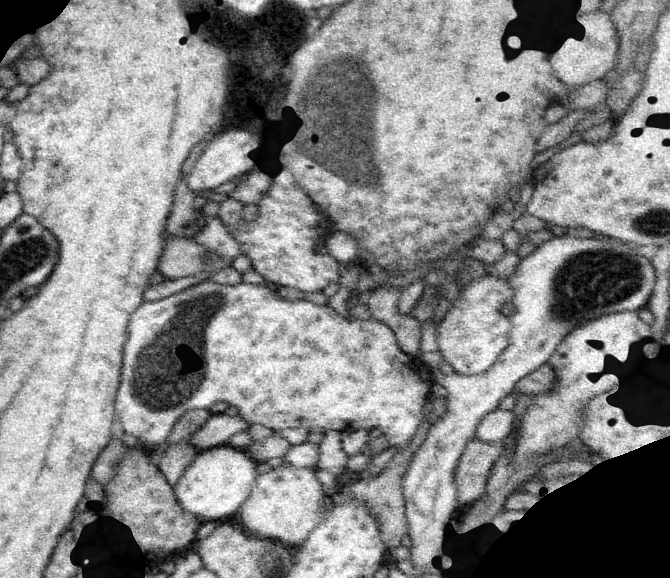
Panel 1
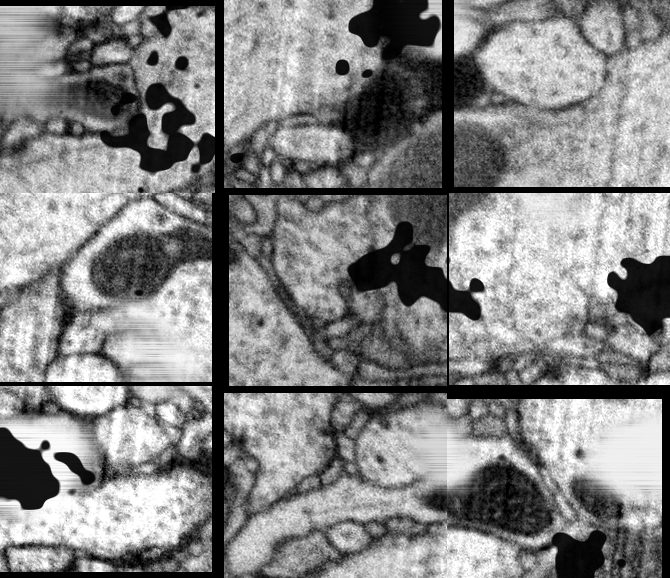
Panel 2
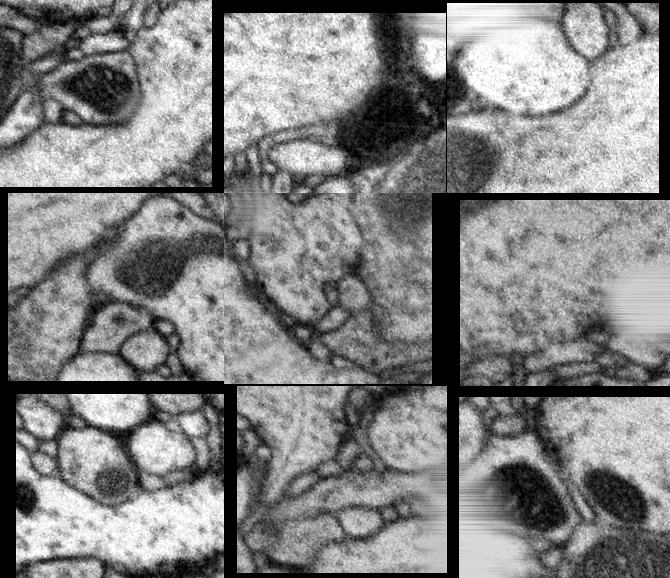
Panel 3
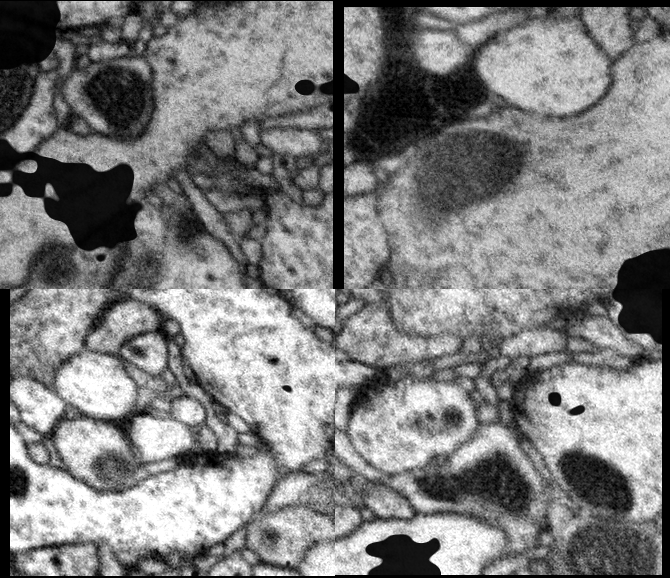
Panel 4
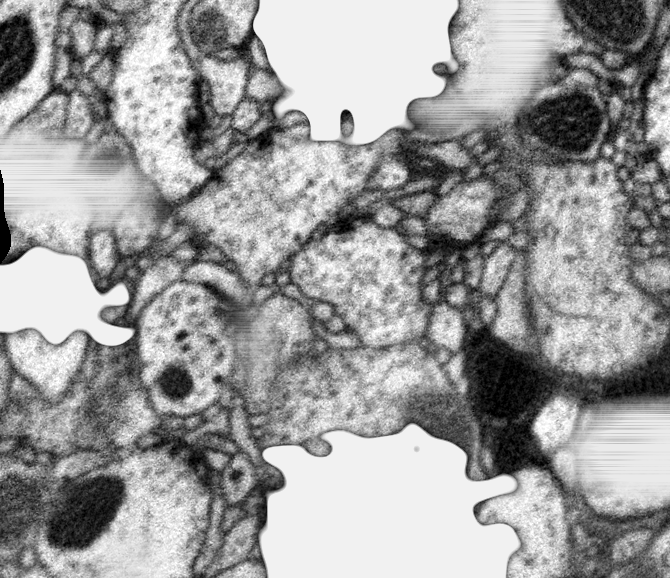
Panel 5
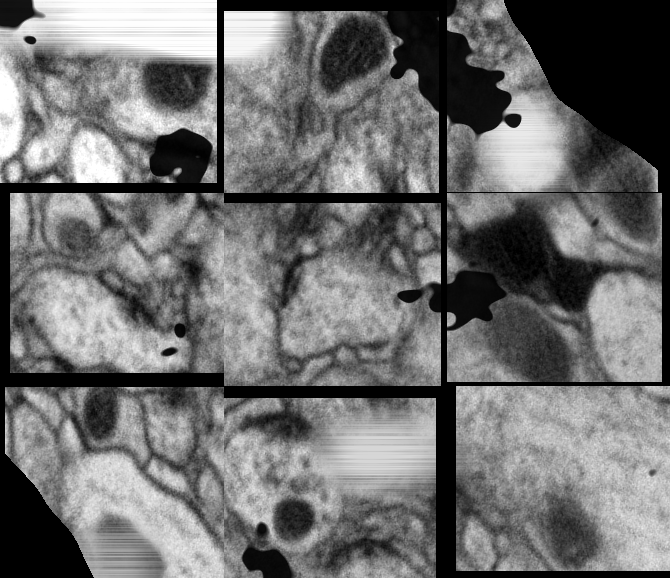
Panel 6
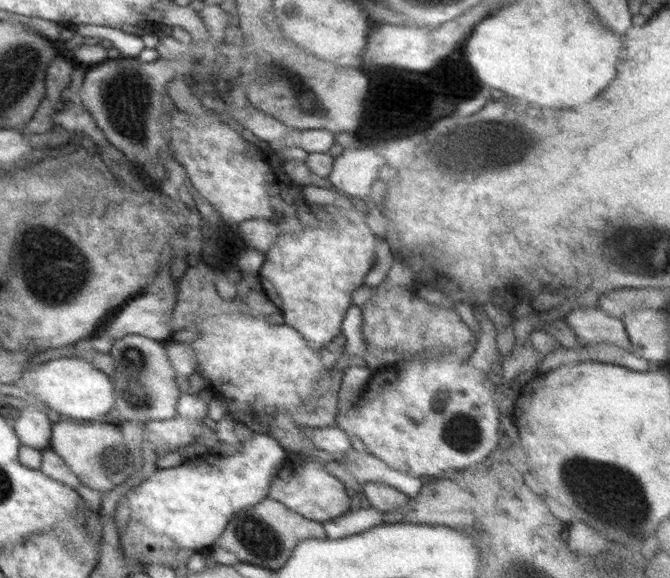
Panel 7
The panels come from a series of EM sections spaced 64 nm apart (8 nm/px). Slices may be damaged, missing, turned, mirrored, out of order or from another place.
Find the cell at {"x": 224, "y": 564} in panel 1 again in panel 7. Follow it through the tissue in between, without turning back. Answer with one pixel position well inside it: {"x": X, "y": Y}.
{"x": 100, "y": 457}

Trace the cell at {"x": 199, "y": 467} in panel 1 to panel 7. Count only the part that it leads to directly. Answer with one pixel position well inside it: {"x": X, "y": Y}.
{"x": 69, "y": 387}

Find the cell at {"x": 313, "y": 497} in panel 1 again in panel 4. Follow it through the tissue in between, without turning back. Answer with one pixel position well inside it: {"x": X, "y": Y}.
{"x": 157, "y": 439}

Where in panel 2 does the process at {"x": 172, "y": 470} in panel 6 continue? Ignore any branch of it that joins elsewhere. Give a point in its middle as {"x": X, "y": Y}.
{"x": 347, "y": 538}

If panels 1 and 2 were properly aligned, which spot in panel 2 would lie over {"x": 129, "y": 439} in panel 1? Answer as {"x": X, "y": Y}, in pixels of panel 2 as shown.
{"x": 53, "y": 295}

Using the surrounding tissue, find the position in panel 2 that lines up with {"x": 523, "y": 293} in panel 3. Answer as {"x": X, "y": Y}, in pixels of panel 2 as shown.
{"x": 512, "y": 286}

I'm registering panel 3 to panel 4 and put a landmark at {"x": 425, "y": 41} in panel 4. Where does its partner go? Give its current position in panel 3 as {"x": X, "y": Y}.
{"x": 415, "y": 47}

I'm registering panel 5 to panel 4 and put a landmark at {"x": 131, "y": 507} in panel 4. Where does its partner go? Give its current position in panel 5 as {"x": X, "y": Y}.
{"x": 163, "y": 34}

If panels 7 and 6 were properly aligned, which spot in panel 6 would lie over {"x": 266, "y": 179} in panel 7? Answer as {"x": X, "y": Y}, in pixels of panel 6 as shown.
{"x": 378, "y": 208}

